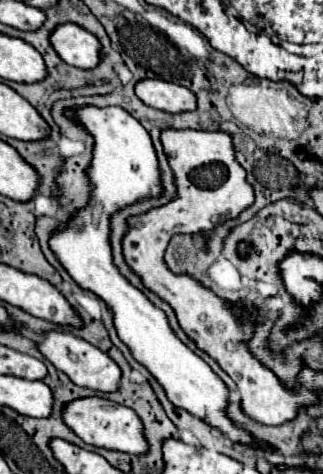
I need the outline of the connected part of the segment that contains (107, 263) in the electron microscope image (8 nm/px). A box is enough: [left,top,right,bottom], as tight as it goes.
[51,107,253,445]

